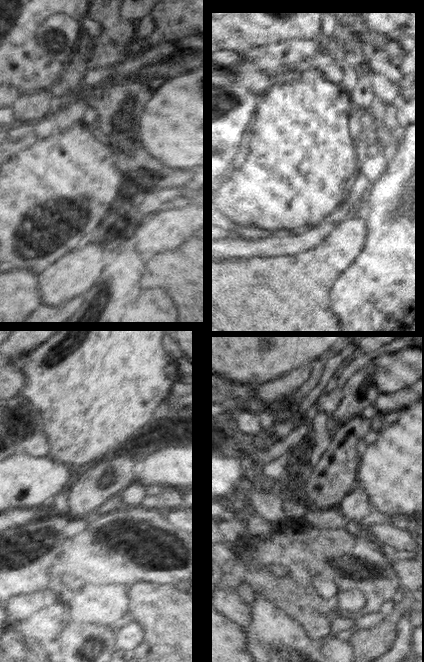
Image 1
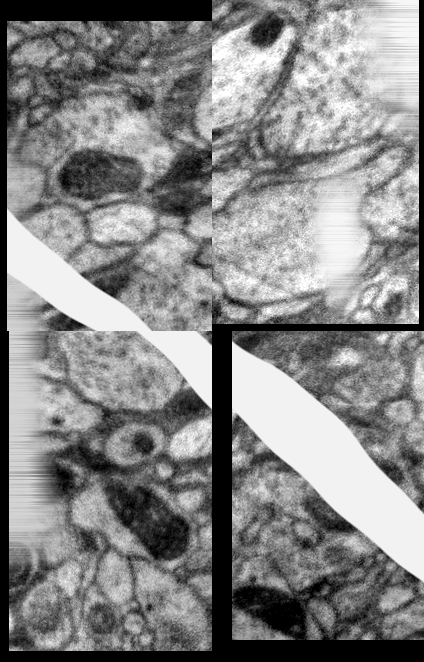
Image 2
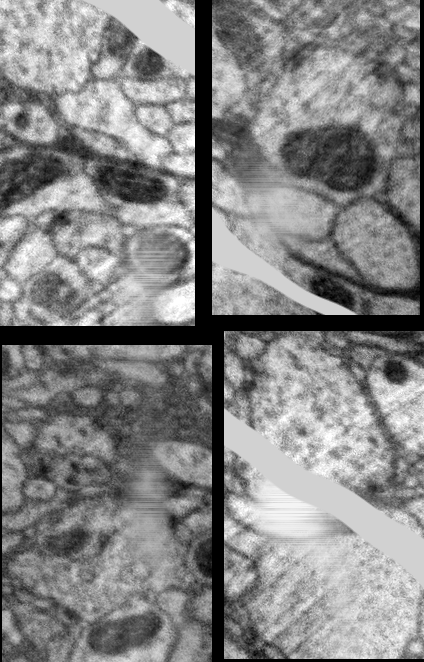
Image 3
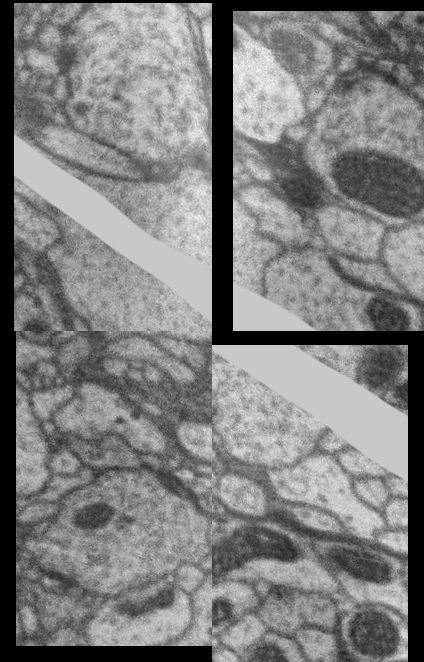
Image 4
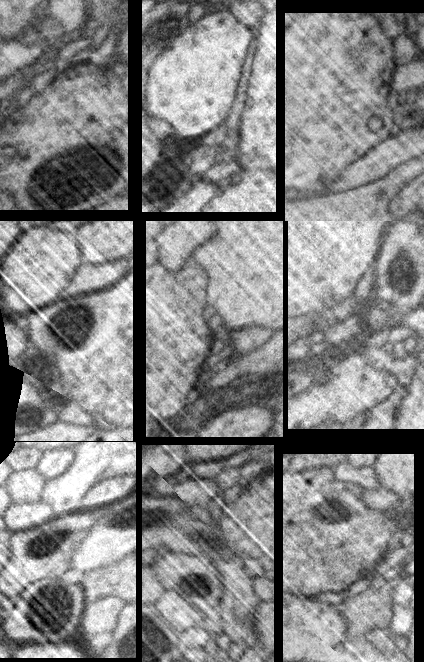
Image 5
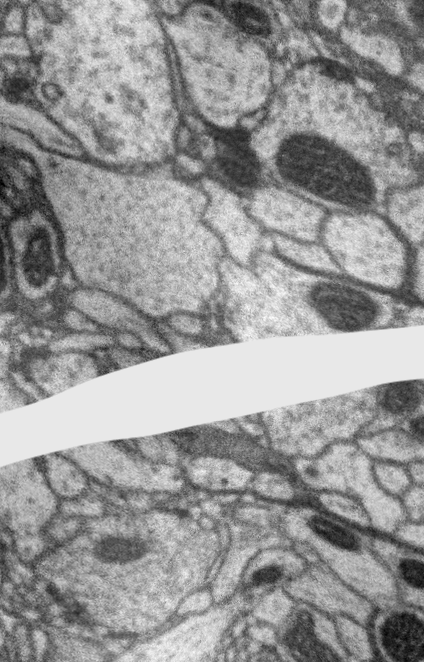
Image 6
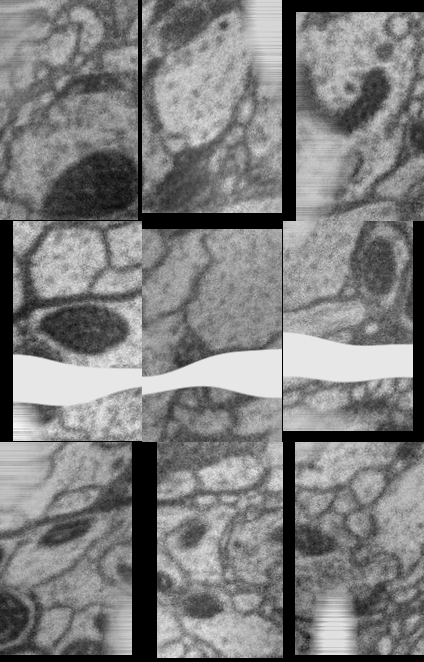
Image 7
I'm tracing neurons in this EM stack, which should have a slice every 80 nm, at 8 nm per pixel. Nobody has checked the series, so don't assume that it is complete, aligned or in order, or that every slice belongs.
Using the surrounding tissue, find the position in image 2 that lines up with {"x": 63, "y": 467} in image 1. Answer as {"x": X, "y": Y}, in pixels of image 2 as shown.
{"x": 92, "y": 404}

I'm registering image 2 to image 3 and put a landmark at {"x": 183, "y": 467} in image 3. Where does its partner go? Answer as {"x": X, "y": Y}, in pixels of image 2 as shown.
{"x": 206, "y": 441}

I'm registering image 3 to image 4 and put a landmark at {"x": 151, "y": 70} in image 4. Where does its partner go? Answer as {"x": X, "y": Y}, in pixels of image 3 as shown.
{"x": 321, "y": 419}

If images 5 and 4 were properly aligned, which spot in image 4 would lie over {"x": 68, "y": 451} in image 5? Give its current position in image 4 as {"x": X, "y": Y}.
{"x": 352, "y": 479}

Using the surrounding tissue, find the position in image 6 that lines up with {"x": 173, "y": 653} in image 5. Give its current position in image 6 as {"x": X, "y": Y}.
{"x": 277, "y": 646}

